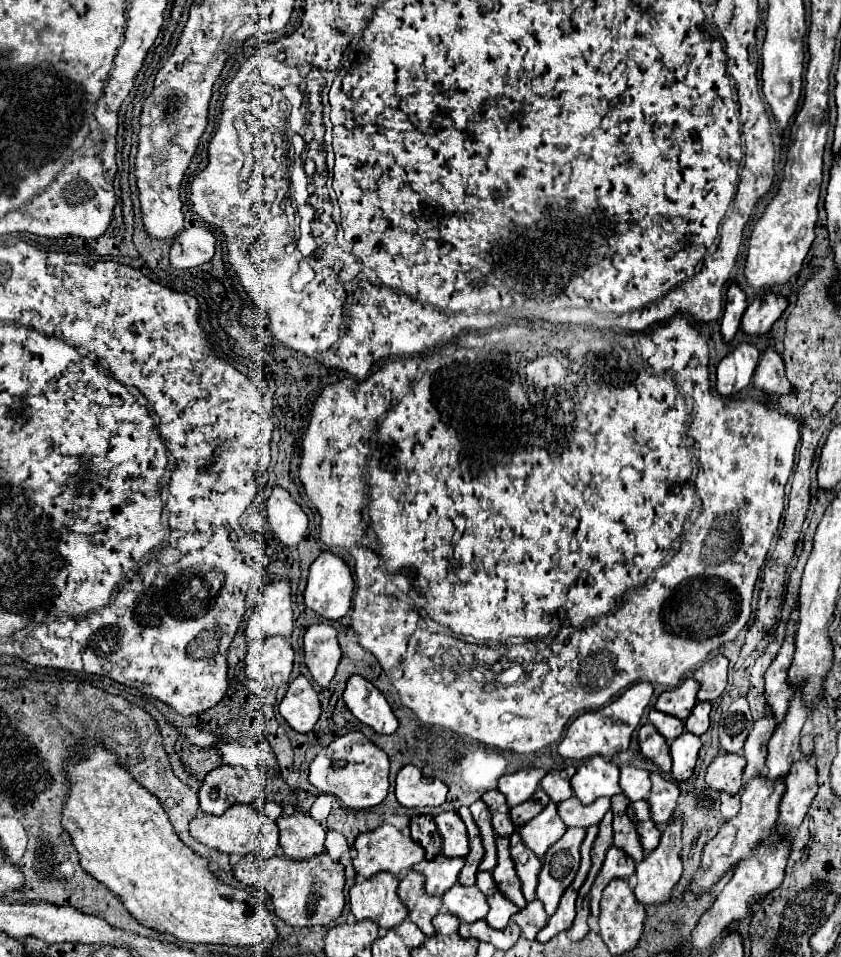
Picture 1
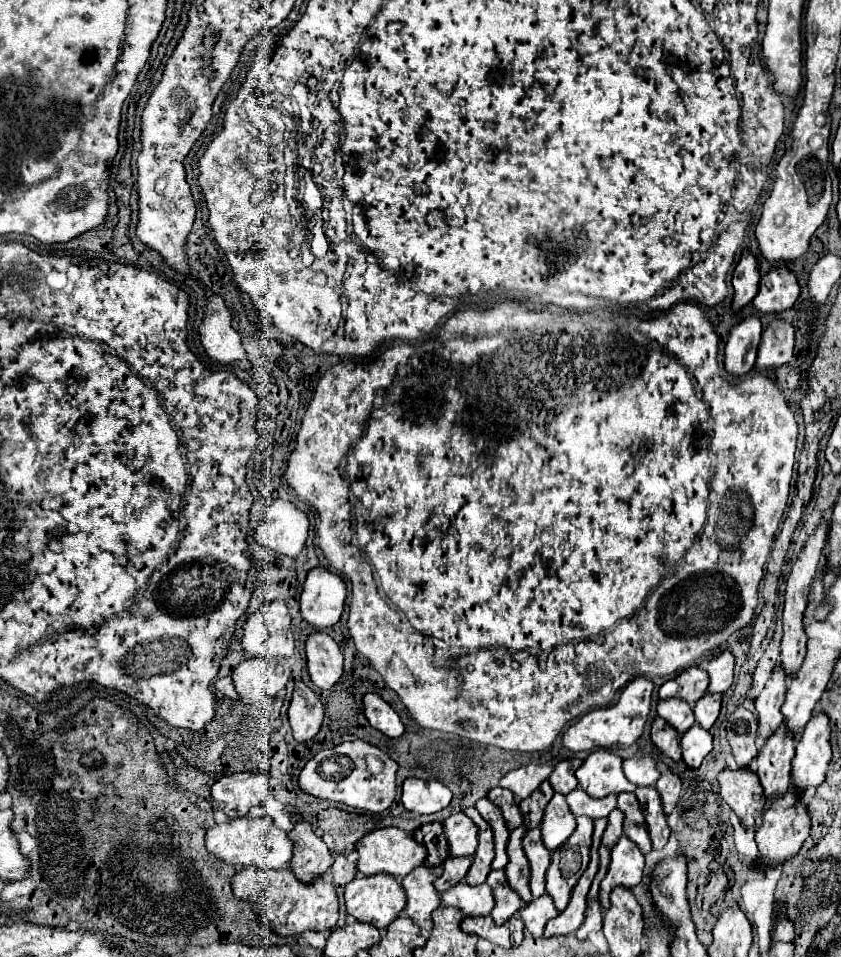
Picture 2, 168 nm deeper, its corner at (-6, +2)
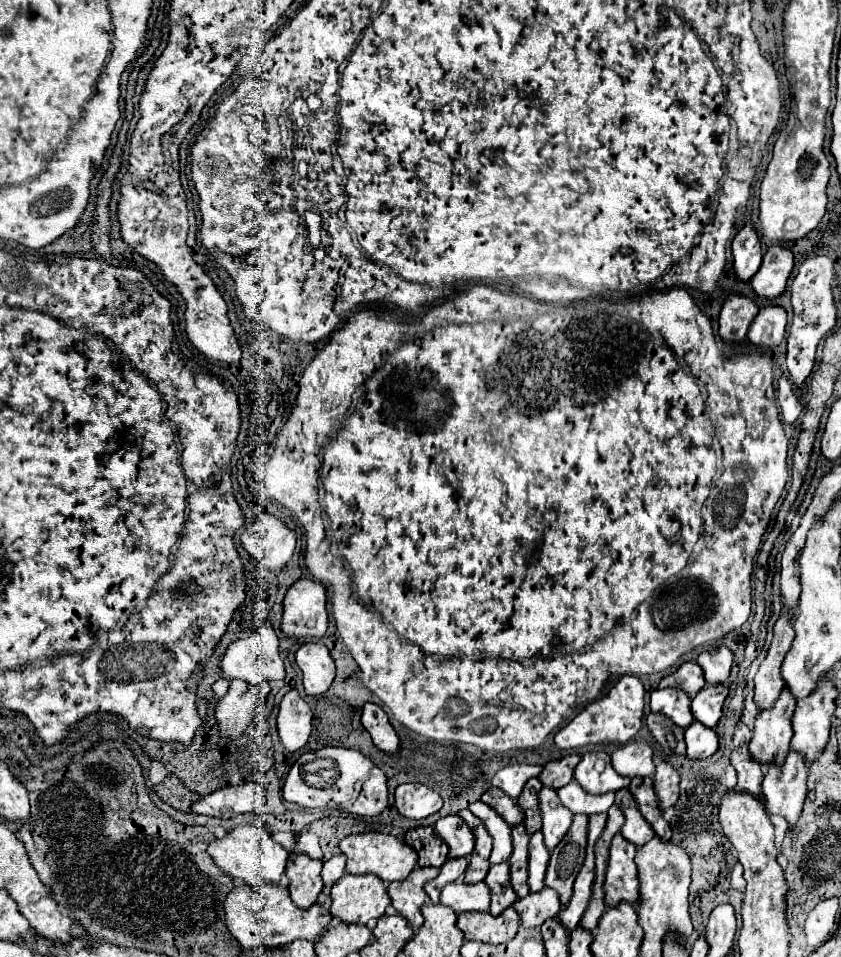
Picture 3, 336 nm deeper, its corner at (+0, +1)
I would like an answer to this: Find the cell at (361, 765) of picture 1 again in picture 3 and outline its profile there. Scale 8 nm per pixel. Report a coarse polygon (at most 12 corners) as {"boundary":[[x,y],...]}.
{"boundary":[[322,748],[290,768],[282,798],[378,816],[384,772],[362,752]]}

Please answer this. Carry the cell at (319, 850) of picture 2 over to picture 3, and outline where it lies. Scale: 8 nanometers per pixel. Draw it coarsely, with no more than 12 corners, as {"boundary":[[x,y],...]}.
{"boundary":[[290,854],[288,892],[298,908],[310,908],[322,892],[322,862]]}

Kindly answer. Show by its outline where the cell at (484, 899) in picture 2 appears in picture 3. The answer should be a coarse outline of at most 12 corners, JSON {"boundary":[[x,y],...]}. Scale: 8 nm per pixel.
{"boundary":[[456,880],[442,888],[440,904],[456,914],[486,912],[490,888]]}

